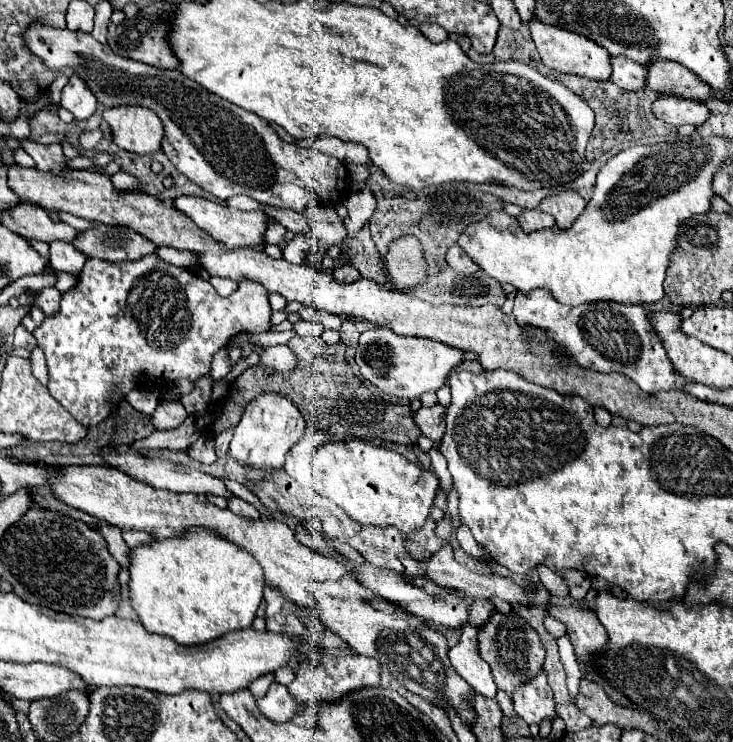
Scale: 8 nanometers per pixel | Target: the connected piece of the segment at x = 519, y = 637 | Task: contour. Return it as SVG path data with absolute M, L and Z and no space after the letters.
M515 609L509 615L495 611L495 617L491 617L487 625L483 625L483 629L479 631L479 653L489 663L495 685L503 689L509 697L517 685L529 681L537 675L537 671L541 671L545 659L545 649L539 641L537 631Z

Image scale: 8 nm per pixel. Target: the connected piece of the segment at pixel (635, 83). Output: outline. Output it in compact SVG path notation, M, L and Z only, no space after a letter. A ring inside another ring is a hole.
M611 57L611 81L621 87L621 89L629 89L629 91L637 91L641 87L645 87L645 69L643 65L625 59L625 57Z

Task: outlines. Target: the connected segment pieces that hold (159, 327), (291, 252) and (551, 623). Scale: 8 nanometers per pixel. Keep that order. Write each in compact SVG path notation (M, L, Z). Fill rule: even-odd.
M147 255L139 261L131 261L131 263L109 263L109 261L99 261L99 259L89 259L81 271L79 277L79 285L69 289L67 293L63 293L61 297L61 309L53 315L45 315L43 323L33 331L33 337L37 339L37 345L43 349L45 357L47 357L47 369L49 369L49 393L55 401L59 401L73 417L75 421L79 421L83 427L95 427L99 425L103 419L109 417L109 413L113 411L113 403L109 401L109 395L115 393L117 397L125 397L129 395L133 389L149 389L149 385L153 389L157 389L157 385L165 387L167 383L179 381L179 379L189 379L189 381L197 381L203 375L207 375L209 371L209 363L215 351L219 351L221 347L225 347L235 335L239 333L263 333L269 329L269 319L271 319L271 307L269 307L269 299L267 299L267 289L263 289L263 285L255 285L255 281L237 281L239 287L229 295L229 297L221 297L211 283L203 281L199 275L187 271L187 269L179 269L171 263L165 263L161 257L157 255Z
M295 235L283 249L283 257L289 261L289 263L297 263L297 265L303 265L303 263L309 263L309 253L313 249L313 241L305 235Z
M545 617L545 629L547 629L555 639L567 633L567 631L565 631L565 627L563 627L563 623L559 623L559 621L557 621L557 619L553 619L553 617Z

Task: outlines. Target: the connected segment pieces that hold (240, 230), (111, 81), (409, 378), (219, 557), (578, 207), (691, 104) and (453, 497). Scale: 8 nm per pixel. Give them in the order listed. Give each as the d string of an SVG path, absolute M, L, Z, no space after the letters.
M181 195L173 201L173 207L185 213L203 233L207 233L213 241L219 241L221 245L227 245L227 249L233 247L249 247L249 245L259 245L263 243L265 235L265 213L261 211L239 211L231 207L223 207L219 203L207 201L203 197L195 195Z
M33 21L27 31L23 31L23 41L31 53L35 53L43 65L49 69L63 69L73 67L75 75L79 75L87 87L95 93L97 101L103 107L119 107L119 105L141 105L159 115L165 127L163 137L163 151L169 157L169 161L177 167L179 173L183 173L189 181L205 189L207 193L219 197L219 199L231 199L235 195L249 195L251 199L271 205L277 209L293 209L297 213L303 213L309 203L319 205L333 205L337 201L343 201L351 193L351 177L347 167L337 161L335 157L329 157L325 153L319 153L317 149L305 149L299 145L289 145L281 141L281 137L275 133L275 129L263 121L261 117L255 117L255 113L247 113L207 89L199 87L195 81L189 81L185 75L181 75L177 69L167 71L151 65L143 65L139 61L131 61L125 57L119 57L109 49L109 45L101 45L91 37L91 33L71 31L71 29L55 29L51 25L43 25L41 21Z
M387 327L369 329L361 333L359 347L355 353L359 371L367 381L377 385L387 395L405 397L405 399L415 399L425 391L437 391L441 385L445 385L447 373L453 367L457 367L461 359L463 359L463 351L459 349L453 349L433 339L403 337Z
M191 529L191 533L183 533L179 537L167 537L167 541L153 537L149 545L139 545L133 547L129 551L129 595L131 595L131 607L135 609L135 613L139 615L143 627L151 633L159 633L159 635L167 635L171 639L175 639L181 645L201 645L201 643L209 643L217 637L227 635L229 631L235 629L245 629L251 625L251 621L255 619L257 607L263 601L263 587L265 587L265 577L263 577L263 569L259 569L259 563L255 563L255 559L245 551L239 549L237 545L231 545L229 541L223 541L223 537L219 537L217 533L207 533L207 529Z
M561 191L557 195L549 195L541 201L541 209L555 217L559 229L567 229L575 223L575 219L585 209L585 199L577 191Z
M663 95L653 103L653 113L657 119L671 123L675 127L679 125L703 125L709 119L709 109L705 101L691 101L683 97L671 97Z
M452 485L451 491L449 493L449 496L447 498L448 500L448 509L452 515L452 522L453 525L455 525L455 529L459 527L459 510L458 510L458 494Z

